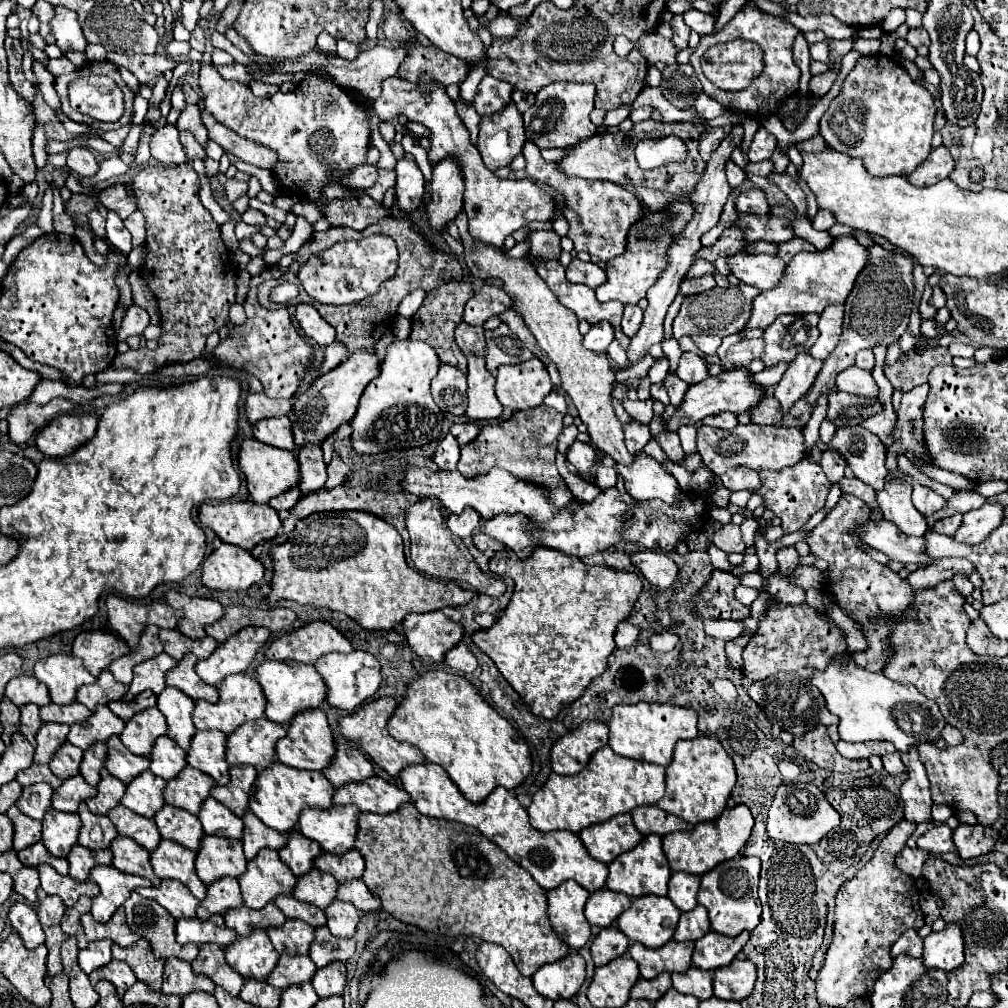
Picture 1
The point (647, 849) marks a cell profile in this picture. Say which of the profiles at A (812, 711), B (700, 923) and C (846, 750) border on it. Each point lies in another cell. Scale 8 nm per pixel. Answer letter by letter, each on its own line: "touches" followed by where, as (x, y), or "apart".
A: apart
B: apart
C: apart

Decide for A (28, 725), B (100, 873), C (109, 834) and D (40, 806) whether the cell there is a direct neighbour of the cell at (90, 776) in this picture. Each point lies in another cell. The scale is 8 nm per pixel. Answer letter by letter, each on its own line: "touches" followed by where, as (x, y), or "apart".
A: apart
B: apart
C: apart
D: apart

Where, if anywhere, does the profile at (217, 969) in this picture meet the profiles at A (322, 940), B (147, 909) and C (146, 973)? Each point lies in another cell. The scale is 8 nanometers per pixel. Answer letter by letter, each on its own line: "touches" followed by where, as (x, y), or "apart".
A: apart
B: touches (197, 954)
C: apart

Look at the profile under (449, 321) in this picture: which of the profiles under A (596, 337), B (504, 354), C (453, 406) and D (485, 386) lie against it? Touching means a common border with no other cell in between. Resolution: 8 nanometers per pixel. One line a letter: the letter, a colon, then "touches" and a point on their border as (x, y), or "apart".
A: apart
B: apart
C: touches (454, 366)
D: touches (466, 365)

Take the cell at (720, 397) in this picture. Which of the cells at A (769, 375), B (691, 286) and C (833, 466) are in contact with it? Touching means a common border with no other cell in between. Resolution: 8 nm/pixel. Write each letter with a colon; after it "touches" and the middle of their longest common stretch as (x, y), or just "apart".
A: touches (757, 384)
B: apart
C: apart

